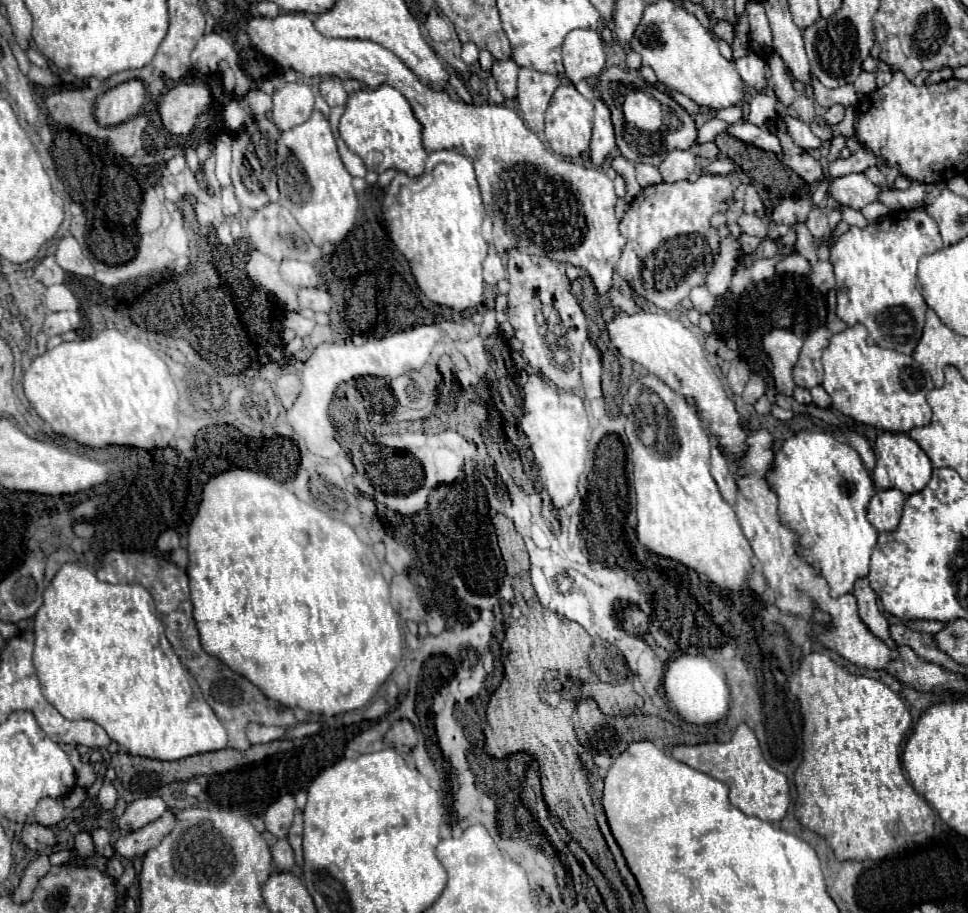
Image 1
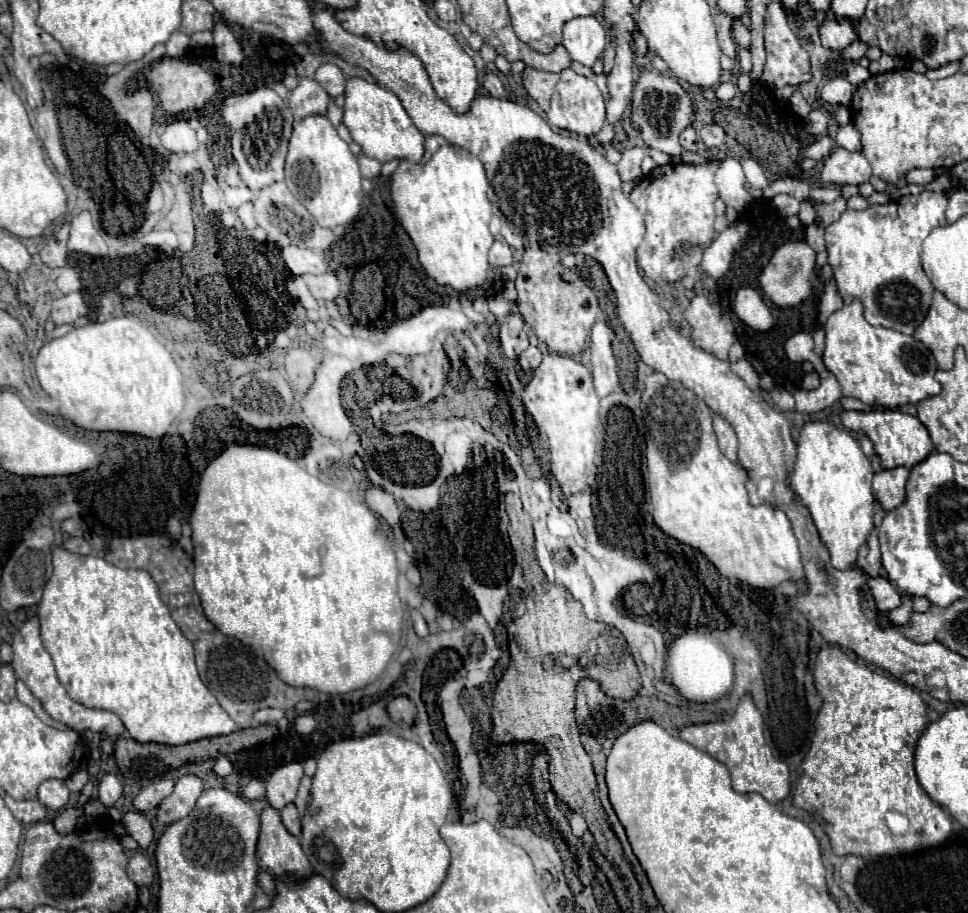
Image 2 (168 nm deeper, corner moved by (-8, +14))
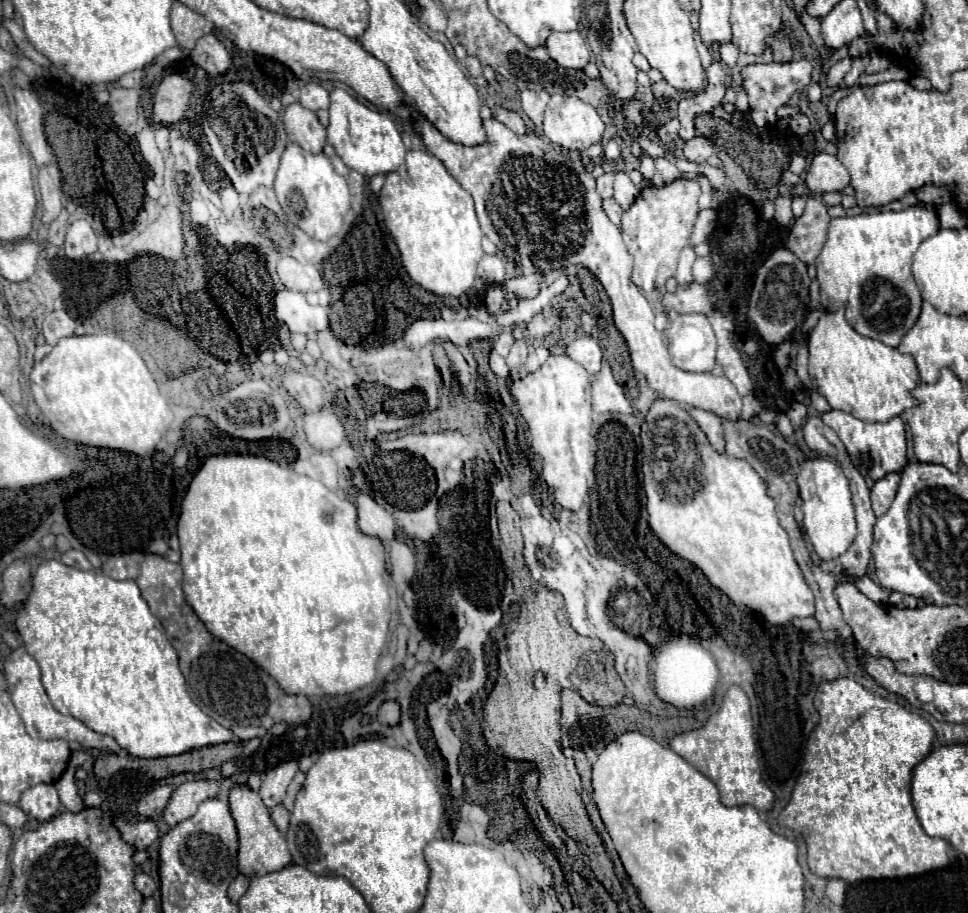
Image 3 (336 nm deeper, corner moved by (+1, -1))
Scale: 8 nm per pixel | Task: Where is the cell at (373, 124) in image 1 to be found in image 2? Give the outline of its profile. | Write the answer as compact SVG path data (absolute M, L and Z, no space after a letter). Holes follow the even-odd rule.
M361 77L347 79L343 123L349 129L353 141L361 147L361 151L367 157L373 157L381 163L391 161L391 159L409 159L417 163L423 157L425 135L413 125L411 117L403 109L397 95L379 87L377 83L367 83Z

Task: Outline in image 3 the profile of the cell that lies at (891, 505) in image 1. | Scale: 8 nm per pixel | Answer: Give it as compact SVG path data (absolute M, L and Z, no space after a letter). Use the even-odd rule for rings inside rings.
M892 472L892 474L886 474L882 480L878 480L878 482L874 484L874 488L870 490L872 510L874 510L874 514L876 514L878 518L880 518L884 512L888 512L894 496L896 496L898 484L900 484L900 474Z

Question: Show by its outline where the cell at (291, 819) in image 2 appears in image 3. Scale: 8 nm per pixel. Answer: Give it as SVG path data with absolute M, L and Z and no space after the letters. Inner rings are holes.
M280 804L280 806L276 806L276 808L270 812L270 816L272 816L276 828L278 828L282 834L286 834L288 824L290 824L290 812Z

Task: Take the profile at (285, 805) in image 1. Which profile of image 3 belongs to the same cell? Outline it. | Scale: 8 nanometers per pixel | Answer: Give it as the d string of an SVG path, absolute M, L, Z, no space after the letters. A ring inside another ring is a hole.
M294 760L284 762L284 764L266 772L262 786L260 786L260 798L262 798L262 802L266 804L268 810L282 804L286 790L288 790L296 772L298 772L298 762L294 762Z

